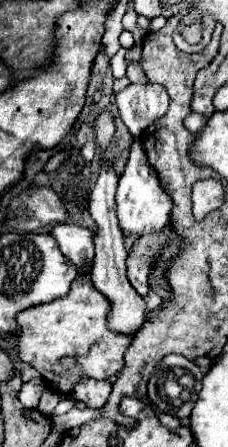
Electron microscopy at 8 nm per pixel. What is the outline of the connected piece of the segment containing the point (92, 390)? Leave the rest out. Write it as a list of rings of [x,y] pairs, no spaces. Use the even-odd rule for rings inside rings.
[[[89,376],[79,378],[79,382],[73,388],[73,398],[79,402],[85,402],[89,408],[101,408],[111,394],[111,382],[109,380],[95,380]]]

